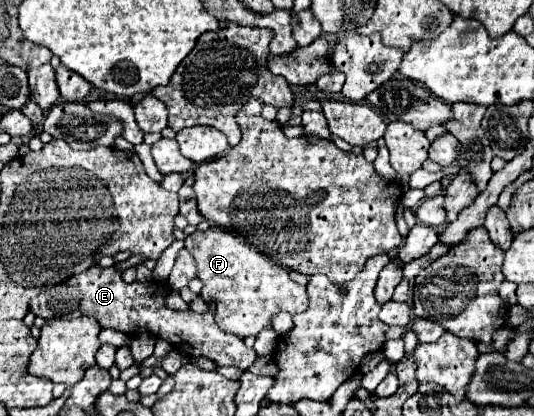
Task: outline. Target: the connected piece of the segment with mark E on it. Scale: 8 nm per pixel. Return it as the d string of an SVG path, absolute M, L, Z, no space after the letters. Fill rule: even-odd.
M98 265L72 275L68 281L58 283L56 287L48 289L46 293L36 295L30 301L30 311L38 317L54 319L56 317L66 317L74 319L80 315L92 315L98 319L98 323L106 329L112 327L116 331L122 331L126 335L140 335L140 333L150 333L156 339L164 339L172 345L182 345L182 343L192 343L198 345L198 355L210 357L218 365L234 365L240 371L248 371L250 365L258 359L256 351L244 343L242 337L224 333L216 321L214 321L214 301L206 301L208 311L206 313L196 313L196 311L174 311L164 305L164 297L168 295L168 287L154 281L150 285L142 285L138 281L126 285L122 281L122 275L114 269L102 269ZM56 305L56 313L54 313Z

